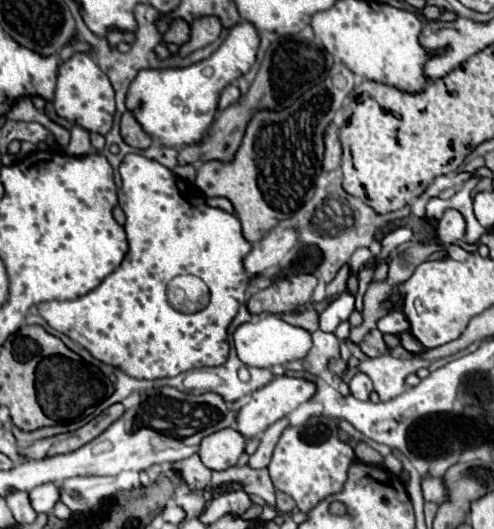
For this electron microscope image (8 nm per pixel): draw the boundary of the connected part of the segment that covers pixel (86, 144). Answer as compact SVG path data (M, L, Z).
M81 126L71 128L71 142L65 148L65 153L69 156L87 156L91 152L91 142L89 142L89 132Z

